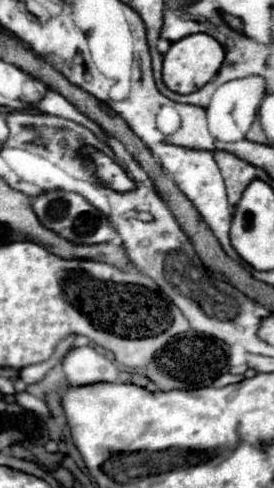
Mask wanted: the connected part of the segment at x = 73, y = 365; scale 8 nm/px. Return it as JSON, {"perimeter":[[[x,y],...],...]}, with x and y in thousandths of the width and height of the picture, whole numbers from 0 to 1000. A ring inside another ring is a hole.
{"perimeter":[[[281,711],[237,727],[230,760],[266,793],[339,785],[427,785],[427,752],[339,711]]]}

